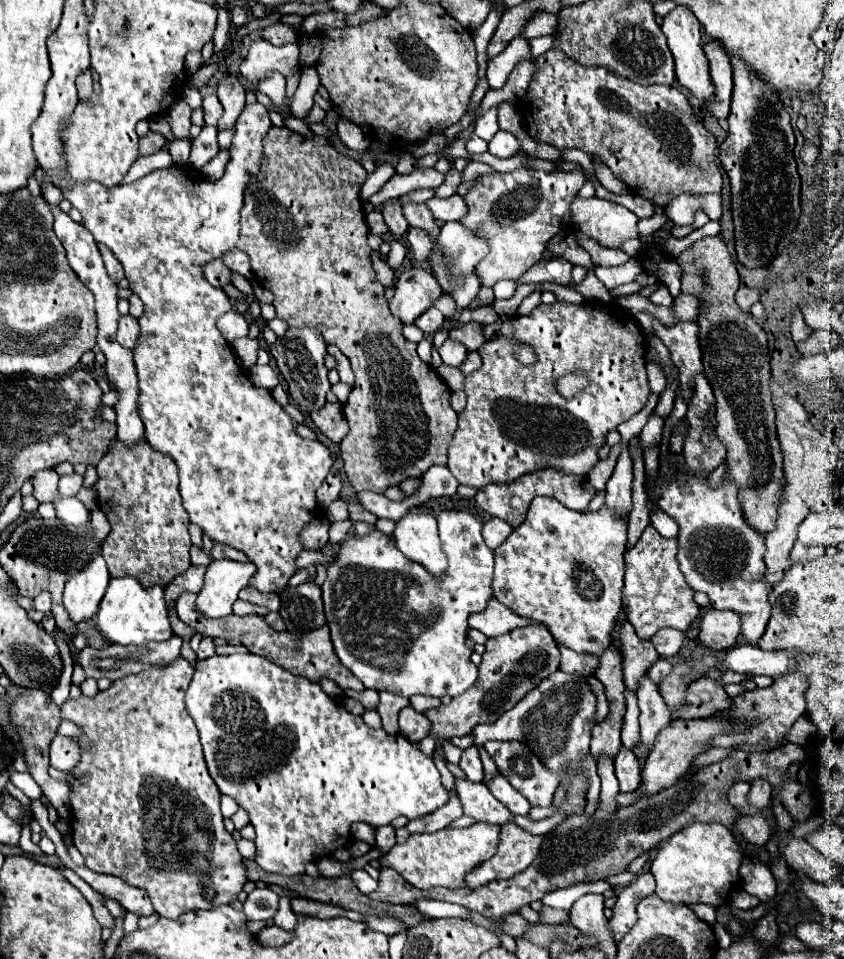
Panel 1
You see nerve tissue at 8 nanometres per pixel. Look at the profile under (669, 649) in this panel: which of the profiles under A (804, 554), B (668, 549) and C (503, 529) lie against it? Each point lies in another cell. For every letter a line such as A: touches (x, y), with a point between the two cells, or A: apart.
A: apart
B: touches (666, 627)
C: apart

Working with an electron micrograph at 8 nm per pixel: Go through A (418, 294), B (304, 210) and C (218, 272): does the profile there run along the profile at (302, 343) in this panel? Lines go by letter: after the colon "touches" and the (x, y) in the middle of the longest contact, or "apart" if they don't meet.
A: apart
B: touches (315, 329)
C: apart

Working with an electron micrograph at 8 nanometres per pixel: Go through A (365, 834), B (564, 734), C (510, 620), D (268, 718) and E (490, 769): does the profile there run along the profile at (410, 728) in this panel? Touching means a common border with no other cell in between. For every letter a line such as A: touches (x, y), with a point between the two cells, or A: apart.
A: apart
B: apart
C: apart
D: touches (406, 737)
E: apart

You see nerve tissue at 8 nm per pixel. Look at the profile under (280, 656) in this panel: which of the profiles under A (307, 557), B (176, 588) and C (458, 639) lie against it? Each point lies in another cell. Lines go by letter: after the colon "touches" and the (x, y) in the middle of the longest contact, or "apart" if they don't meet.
A: apart
B: touches (181, 593)
C: touches (341, 662)

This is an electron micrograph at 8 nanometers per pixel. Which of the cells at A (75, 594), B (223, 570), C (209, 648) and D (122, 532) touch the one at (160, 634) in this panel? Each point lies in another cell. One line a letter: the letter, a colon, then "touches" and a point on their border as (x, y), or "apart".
A: touches (101, 598)
B: apart
C: apart
D: touches (139, 579)

